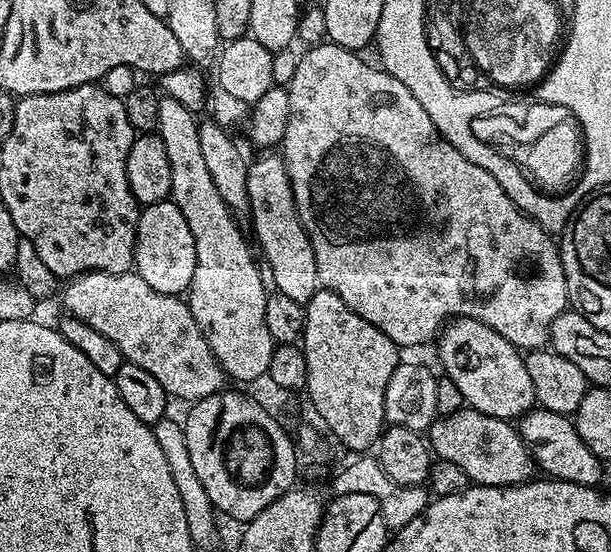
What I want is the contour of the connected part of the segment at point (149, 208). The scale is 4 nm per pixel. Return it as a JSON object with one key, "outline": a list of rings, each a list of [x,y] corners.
{"outline":[[[171,201],[147,204],[141,210],[140,220],[136,226],[136,254],[134,256],[134,271],[158,293],[183,296],[188,290],[190,281],[194,277],[196,264],[196,250],[194,249],[194,233],[190,233],[190,225],[186,225],[186,217],[178,209],[178,205]]]}

